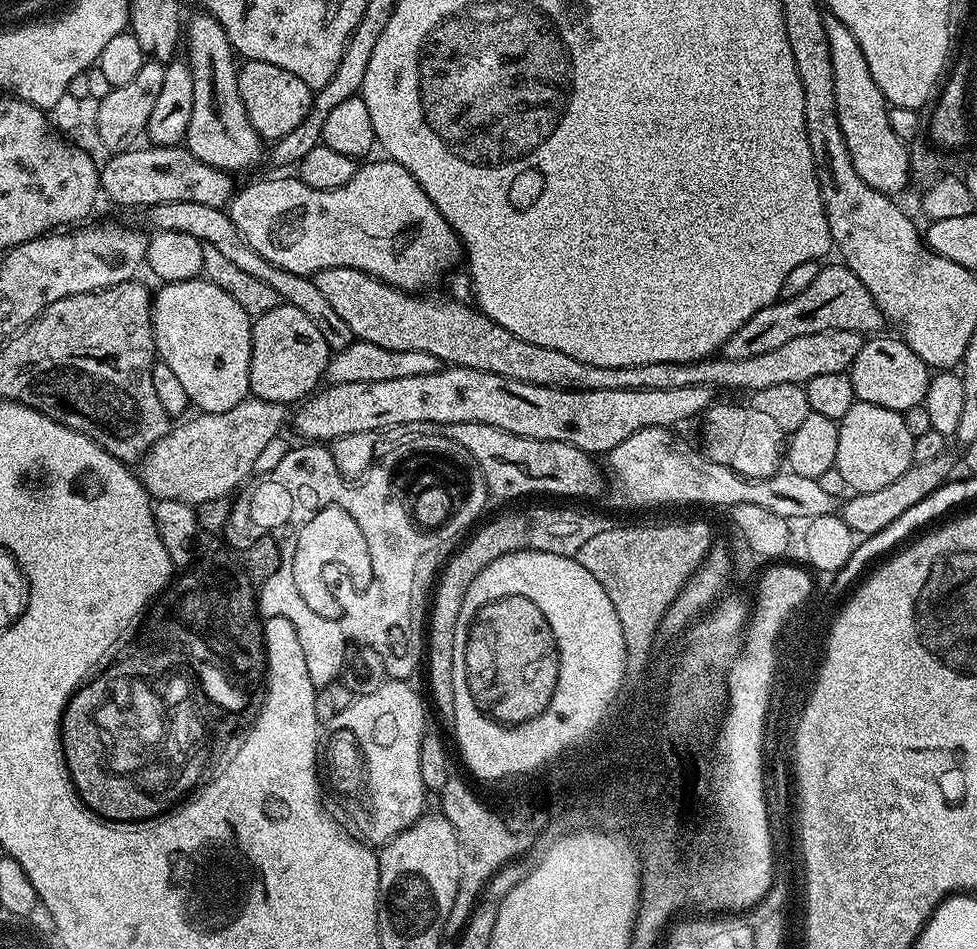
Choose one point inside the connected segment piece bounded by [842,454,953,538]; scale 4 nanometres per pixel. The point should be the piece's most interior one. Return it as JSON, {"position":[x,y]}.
{"position":[866,513]}

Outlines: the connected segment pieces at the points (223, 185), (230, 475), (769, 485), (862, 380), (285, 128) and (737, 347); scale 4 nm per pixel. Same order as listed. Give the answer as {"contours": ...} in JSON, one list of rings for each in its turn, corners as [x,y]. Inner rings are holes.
{"contours":[[[[137,147],[107,157],[109,160],[100,168],[100,186],[105,197],[109,196],[116,204],[151,206],[162,202],[202,202],[202,206],[215,208],[224,208],[232,199],[233,177],[220,168],[194,158],[187,147],[147,147]]],[[[255,398],[244,400],[234,406],[234,410],[196,414],[193,420],[185,419],[181,428],[173,427],[155,446],[144,453],[139,461],[140,469],[138,468],[140,482],[153,501],[181,500],[195,506],[210,502],[214,498],[231,497],[237,491],[235,488],[253,475],[252,467],[258,454],[265,448],[266,442],[281,435],[280,427],[286,424],[289,416],[289,409],[285,405]]],[[[667,428],[638,430],[630,434],[626,442],[618,442],[618,446],[614,446],[614,450],[607,453],[608,468],[630,499],[637,500],[640,504],[717,504],[725,510],[731,510],[736,504],[753,504],[762,506],[763,509],[770,510],[770,514],[778,514],[789,522],[807,522],[837,511],[837,497],[825,494],[814,478],[802,478],[802,474],[794,474],[791,470],[779,470],[770,477],[752,479],[709,460],[699,447],[691,448],[674,433],[675,431]]],[[[876,334],[865,339],[858,350],[850,367],[854,394],[861,404],[882,406],[886,410],[903,414],[906,410],[923,404],[930,369],[926,362],[922,362],[922,358],[918,358],[918,354],[914,354],[914,350],[910,350],[910,346],[902,338],[884,335]]],[[[244,60],[239,65],[236,77],[242,106],[246,106],[246,114],[254,130],[265,141],[283,140],[312,109],[313,89],[308,88],[302,78],[290,74],[290,70],[282,70],[282,66],[261,60]]],[[[835,262],[827,268],[821,267],[820,273],[802,290],[802,294],[791,298],[781,298],[775,304],[766,306],[754,314],[724,343],[723,359],[737,360],[752,358],[754,354],[762,354],[766,350],[775,350],[795,336],[802,334],[818,334],[818,330],[854,331],[861,334],[876,334],[881,331],[880,307],[874,302],[870,290],[862,286],[862,282],[843,263]]]]}

